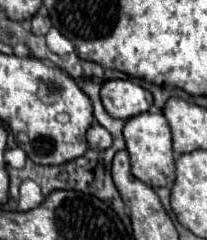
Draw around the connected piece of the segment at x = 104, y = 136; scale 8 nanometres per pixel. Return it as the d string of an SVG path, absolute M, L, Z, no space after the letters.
M100 124L90 126L90 128L88 128L86 138L88 138L90 148L92 148L92 150L96 150L96 152L104 152L104 150L106 150L106 148L110 148L110 144L112 144L112 136L110 136L110 134L108 134L108 130L106 130L106 128L102 128Z

